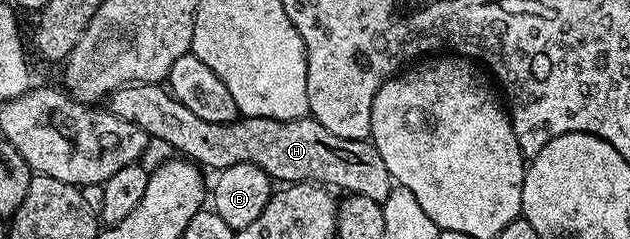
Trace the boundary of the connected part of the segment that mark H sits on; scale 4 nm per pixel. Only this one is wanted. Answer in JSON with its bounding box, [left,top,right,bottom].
[109,83,393,203]

